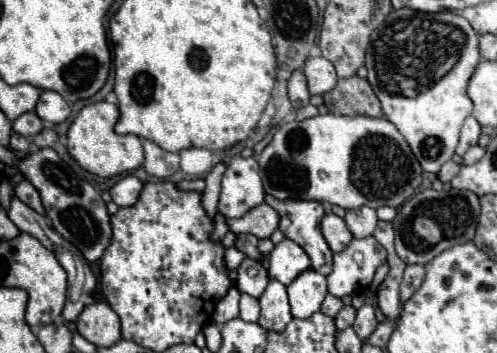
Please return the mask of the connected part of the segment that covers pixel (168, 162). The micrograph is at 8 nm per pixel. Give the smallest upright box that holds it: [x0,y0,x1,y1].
[140,139,180,179]

